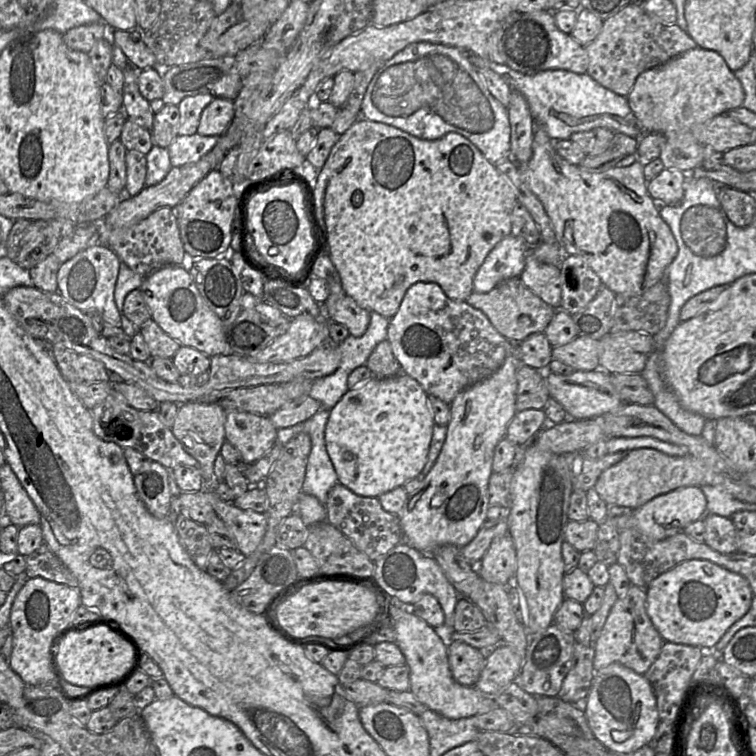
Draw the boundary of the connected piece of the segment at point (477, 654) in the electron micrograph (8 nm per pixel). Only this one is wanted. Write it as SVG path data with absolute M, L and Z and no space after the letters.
M450 641L447 656L454 680L462 686L474 687L485 666L486 652L463 642Z

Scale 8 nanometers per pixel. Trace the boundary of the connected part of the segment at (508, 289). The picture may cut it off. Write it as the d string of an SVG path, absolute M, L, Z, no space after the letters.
M519 277L503 281L487 293L472 292L466 303L482 311L500 334L518 344L531 334L542 333L555 313L555 309L529 290Z

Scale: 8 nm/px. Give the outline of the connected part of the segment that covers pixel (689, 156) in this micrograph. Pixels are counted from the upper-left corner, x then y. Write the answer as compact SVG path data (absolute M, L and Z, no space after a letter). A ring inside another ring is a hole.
M696 47L642 72L626 98L645 133L664 135L665 143L659 155L664 168L687 174L693 172L709 152L693 136L692 126L741 107L744 90L720 54Z

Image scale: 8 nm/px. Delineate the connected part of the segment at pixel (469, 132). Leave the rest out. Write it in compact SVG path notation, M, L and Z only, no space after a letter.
M420 41L395 54L383 63L369 83L361 105L361 118L393 126L428 141L450 132L458 133L472 142L492 164L512 160L507 108L488 91L465 50L457 47Z

